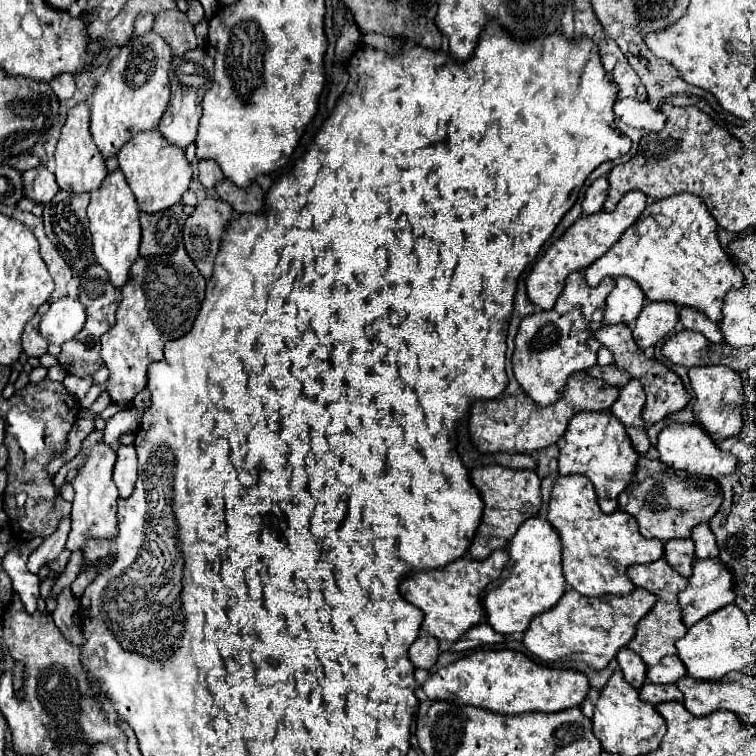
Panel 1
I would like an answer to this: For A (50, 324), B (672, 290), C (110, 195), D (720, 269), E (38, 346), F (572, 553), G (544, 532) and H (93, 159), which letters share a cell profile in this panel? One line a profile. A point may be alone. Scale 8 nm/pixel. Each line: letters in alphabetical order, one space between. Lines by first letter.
A
B D
C
E
F
G
H

